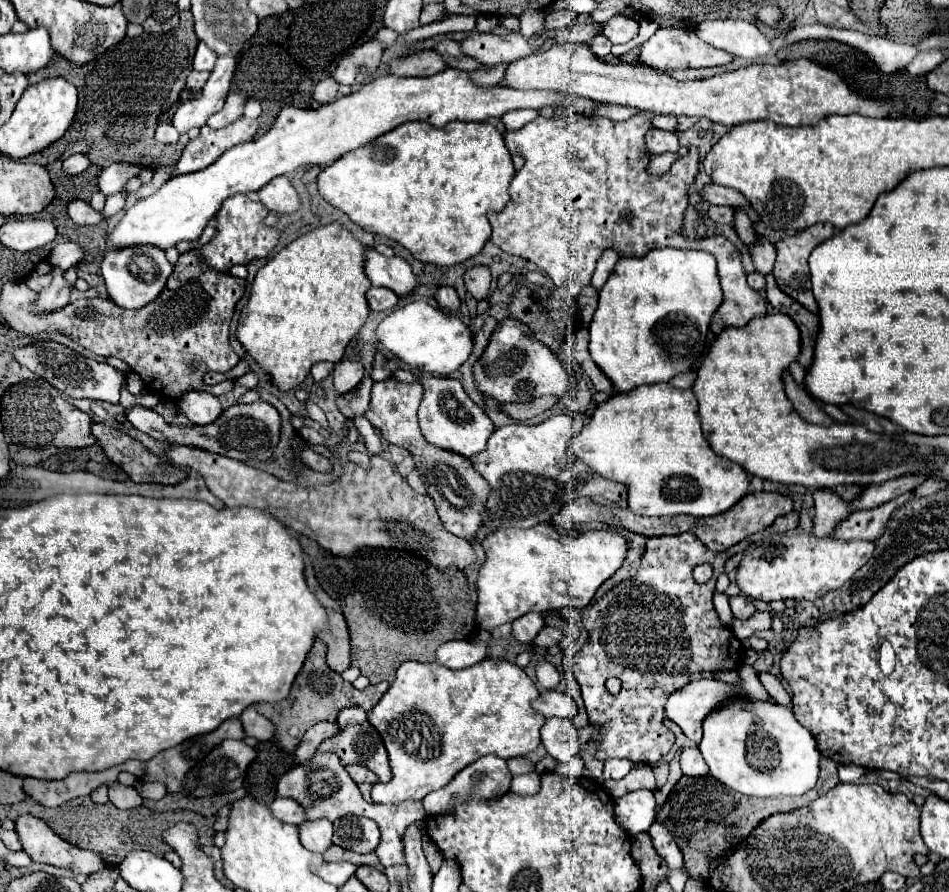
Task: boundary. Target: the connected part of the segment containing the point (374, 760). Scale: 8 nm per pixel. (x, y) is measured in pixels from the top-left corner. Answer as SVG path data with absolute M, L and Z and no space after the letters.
M365 720L363 724L347 724L335 736L319 746L319 752L335 752L341 764L361 764L375 772L381 782L391 780L387 752L379 732Z

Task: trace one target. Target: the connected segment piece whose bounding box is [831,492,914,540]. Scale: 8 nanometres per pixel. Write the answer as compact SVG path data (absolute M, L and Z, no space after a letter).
M907 492L887 502L883 506L871 508L871 510L855 510L849 514L849 518L841 520L835 530L831 532L831 538L839 540L875 540L883 534L883 528L891 516L893 510L904 505L914 497L912 492Z

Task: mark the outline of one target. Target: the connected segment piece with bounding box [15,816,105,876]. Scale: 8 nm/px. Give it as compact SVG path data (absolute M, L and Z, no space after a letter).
M21 816L15 824L23 850L29 854L33 862L51 864L57 868L69 868L75 874L83 876L89 876L105 866L99 854L91 850L81 850L65 842L39 818Z

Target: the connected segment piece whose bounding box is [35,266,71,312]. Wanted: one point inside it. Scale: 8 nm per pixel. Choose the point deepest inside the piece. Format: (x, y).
(56, 295)

